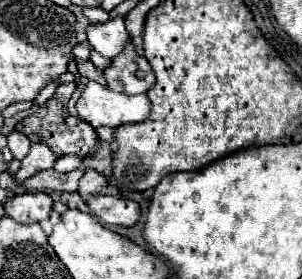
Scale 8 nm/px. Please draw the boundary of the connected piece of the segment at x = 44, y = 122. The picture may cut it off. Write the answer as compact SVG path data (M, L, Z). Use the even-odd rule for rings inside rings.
M68 82L68 84L62 84L56 88L54 96L44 104L40 106L32 116L26 116L24 120L20 120L16 124L16 130L26 134L32 142L42 142L46 144L54 156L66 156L66 154L74 154L74 156L80 156L80 158L86 158L86 156L92 156L94 150L96 150L96 140L94 140L94 132L88 132L88 126L80 126L80 118L74 118L70 116L66 104L70 100L70 94L76 90L76 84L74 82ZM72 140L84 140L84 144L80 142L70 142ZM90 140L90 144L88 144Z

